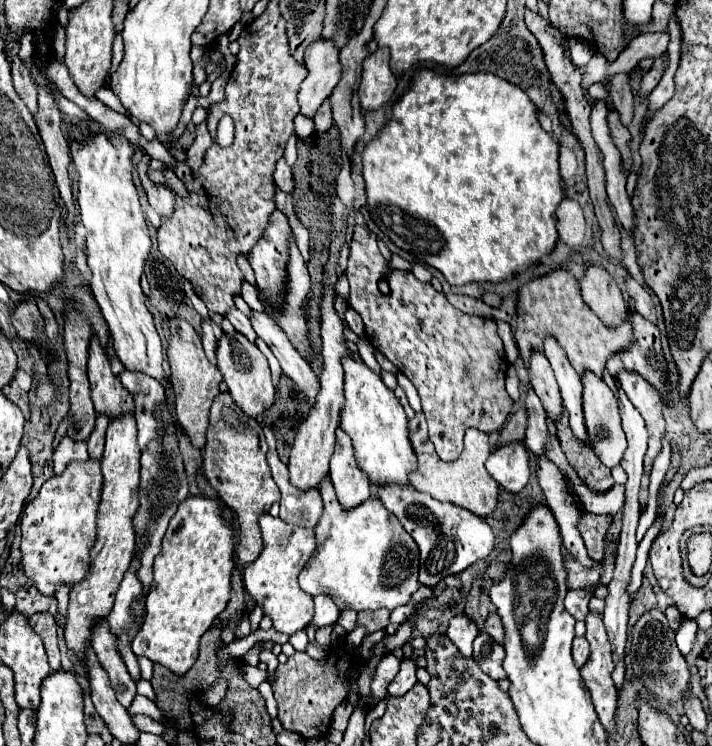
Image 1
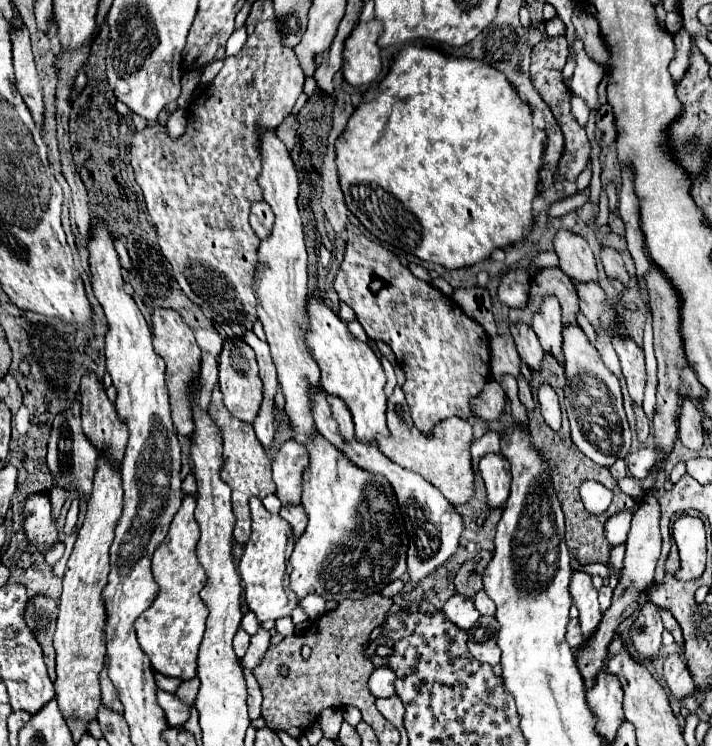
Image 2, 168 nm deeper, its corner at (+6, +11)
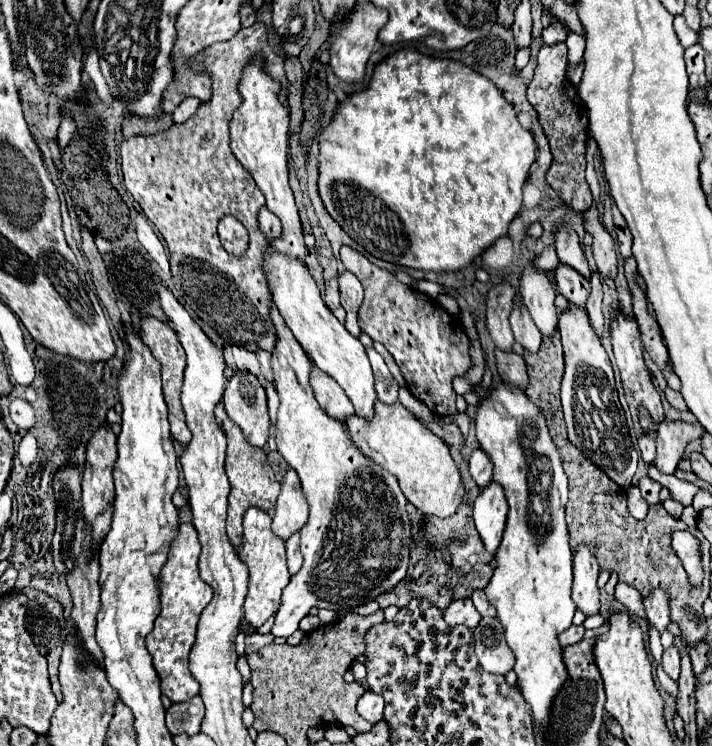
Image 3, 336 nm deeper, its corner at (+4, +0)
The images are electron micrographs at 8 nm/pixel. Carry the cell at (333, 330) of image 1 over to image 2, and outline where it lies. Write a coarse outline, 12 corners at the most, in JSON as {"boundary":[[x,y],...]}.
{"boundary":[[285,441],[273,459],[283,503],[299,503],[307,445]]}

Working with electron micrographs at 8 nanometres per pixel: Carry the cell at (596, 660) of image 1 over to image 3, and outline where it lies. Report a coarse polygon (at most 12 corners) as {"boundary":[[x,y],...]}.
{"boundary":[[587,546],[573,554],[573,600],[599,614],[599,564]]}

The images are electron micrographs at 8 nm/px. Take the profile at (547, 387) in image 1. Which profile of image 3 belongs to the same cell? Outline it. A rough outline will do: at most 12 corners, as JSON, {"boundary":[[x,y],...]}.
{"boundary":[[523,304],[511,310],[515,340],[537,354],[541,332]]}

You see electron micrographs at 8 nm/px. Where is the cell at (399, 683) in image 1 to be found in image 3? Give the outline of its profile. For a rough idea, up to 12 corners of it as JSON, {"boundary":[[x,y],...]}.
{"boundary":[[365,692],[357,712],[371,724],[383,718],[383,698]]}

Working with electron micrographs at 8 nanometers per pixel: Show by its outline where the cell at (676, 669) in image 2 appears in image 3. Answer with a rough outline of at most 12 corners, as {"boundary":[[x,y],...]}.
{"boundary":[[679,650],[663,652],[661,666],[673,680],[679,678]]}

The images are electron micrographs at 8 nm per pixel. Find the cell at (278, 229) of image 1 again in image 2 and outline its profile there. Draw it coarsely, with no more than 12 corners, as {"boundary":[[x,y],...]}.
{"boundary":[[253,205],[249,223],[259,239],[273,227],[271,207]]}

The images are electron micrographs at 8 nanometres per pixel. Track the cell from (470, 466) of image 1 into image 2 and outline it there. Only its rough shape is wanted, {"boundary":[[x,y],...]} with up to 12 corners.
{"boundary":[[401,387],[377,441],[453,505],[475,495],[473,427],[451,417],[427,437]]}

